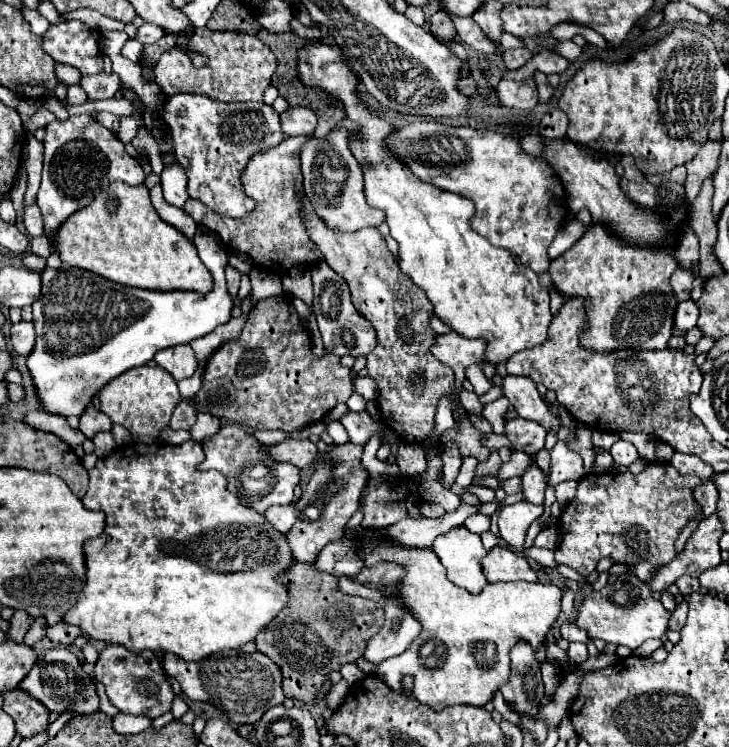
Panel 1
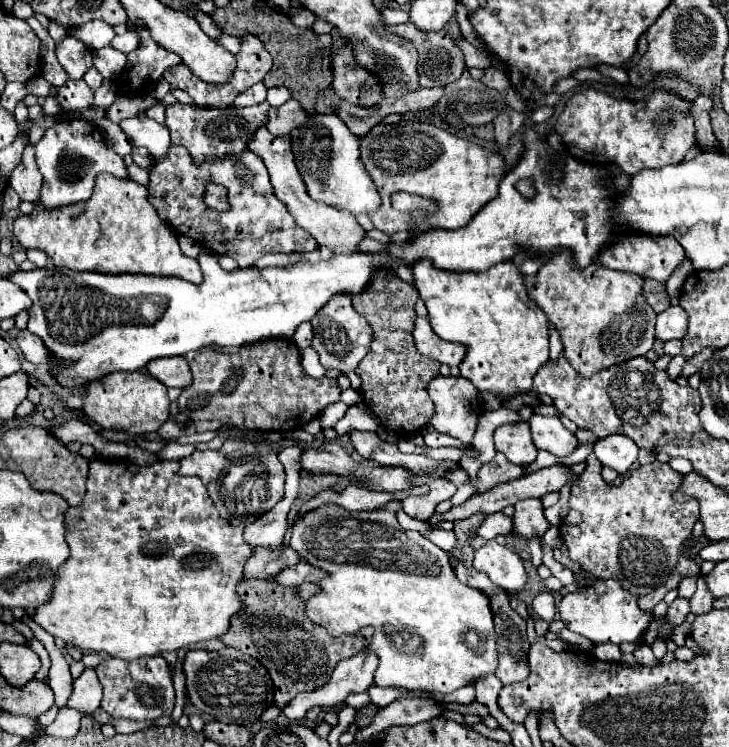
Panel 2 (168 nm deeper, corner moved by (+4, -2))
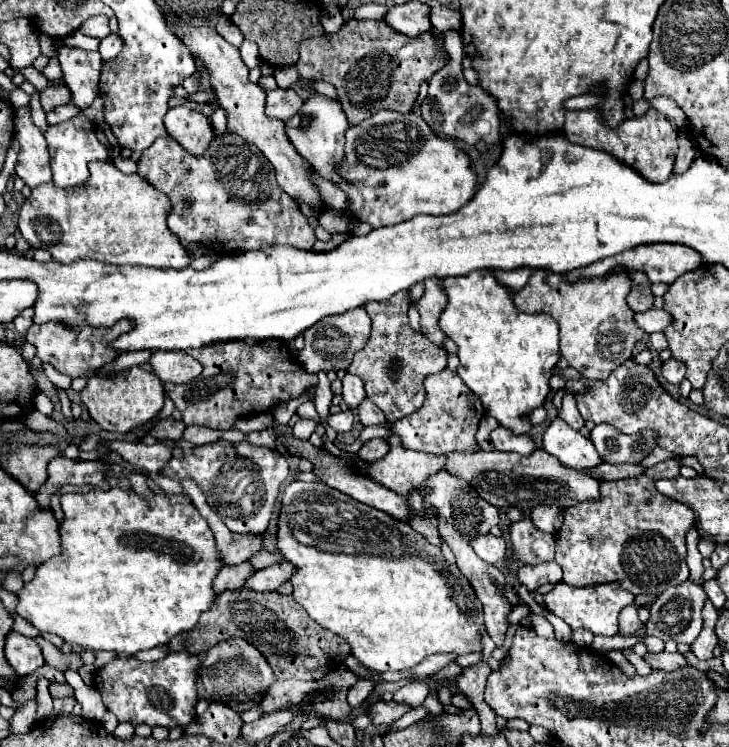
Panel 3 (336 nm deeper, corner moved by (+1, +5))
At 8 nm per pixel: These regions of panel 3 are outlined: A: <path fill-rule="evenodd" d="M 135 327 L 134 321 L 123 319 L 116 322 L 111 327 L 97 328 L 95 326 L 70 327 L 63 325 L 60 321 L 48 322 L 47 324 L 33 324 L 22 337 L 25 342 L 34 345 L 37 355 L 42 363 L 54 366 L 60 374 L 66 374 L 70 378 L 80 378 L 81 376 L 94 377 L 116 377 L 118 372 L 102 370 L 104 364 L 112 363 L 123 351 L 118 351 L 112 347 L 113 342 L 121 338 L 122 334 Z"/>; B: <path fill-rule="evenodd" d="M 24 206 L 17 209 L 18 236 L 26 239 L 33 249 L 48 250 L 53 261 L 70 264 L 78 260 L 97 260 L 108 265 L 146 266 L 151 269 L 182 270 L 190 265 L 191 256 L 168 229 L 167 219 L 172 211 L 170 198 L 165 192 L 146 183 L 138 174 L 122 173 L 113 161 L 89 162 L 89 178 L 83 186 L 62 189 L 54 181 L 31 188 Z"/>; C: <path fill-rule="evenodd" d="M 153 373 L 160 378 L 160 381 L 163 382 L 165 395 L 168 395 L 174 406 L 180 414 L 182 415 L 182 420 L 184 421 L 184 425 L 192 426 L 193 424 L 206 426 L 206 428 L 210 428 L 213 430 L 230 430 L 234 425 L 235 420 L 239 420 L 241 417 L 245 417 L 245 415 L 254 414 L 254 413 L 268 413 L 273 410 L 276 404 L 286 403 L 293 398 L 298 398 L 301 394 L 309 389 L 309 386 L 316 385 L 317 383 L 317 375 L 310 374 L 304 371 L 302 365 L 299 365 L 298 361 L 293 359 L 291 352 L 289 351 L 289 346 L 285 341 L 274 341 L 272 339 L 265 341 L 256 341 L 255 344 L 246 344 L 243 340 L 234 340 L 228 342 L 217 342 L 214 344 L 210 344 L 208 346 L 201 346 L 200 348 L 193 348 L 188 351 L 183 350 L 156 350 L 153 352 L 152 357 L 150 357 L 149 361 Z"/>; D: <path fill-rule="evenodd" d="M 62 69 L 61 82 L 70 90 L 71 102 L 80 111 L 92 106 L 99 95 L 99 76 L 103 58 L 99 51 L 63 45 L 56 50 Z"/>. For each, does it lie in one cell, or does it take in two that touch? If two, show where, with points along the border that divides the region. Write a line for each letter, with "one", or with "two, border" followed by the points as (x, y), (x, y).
A: one
B: one
C: two, border (186, 351), (201, 364), (201, 371), (194, 378), (183, 383), (163, 383)
D: one

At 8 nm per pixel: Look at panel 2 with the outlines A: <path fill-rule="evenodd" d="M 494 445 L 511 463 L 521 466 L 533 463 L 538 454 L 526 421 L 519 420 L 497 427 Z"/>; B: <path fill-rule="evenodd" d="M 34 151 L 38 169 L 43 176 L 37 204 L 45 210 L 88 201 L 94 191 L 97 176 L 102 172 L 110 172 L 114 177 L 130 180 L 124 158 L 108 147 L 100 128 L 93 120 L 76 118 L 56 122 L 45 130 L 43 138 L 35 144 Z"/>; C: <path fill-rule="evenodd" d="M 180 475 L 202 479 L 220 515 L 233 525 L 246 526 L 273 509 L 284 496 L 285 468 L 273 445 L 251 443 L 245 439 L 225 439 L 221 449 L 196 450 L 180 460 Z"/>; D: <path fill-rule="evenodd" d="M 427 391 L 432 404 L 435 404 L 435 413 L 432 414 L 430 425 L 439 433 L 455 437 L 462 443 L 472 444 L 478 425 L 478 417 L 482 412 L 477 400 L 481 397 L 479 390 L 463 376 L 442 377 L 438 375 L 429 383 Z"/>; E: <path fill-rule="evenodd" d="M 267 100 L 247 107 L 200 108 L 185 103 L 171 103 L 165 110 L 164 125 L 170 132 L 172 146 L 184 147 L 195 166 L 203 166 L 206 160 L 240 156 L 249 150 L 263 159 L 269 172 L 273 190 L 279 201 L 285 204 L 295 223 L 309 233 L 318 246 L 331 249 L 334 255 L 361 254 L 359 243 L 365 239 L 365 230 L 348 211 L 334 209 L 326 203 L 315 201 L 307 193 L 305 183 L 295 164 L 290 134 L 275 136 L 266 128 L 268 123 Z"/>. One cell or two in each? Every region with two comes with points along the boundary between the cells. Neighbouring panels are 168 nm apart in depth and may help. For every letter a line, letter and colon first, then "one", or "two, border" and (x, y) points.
A: one
B: one
C: one
D: one
E: two, border (265, 128), (262, 126), (254, 134), (248, 149)

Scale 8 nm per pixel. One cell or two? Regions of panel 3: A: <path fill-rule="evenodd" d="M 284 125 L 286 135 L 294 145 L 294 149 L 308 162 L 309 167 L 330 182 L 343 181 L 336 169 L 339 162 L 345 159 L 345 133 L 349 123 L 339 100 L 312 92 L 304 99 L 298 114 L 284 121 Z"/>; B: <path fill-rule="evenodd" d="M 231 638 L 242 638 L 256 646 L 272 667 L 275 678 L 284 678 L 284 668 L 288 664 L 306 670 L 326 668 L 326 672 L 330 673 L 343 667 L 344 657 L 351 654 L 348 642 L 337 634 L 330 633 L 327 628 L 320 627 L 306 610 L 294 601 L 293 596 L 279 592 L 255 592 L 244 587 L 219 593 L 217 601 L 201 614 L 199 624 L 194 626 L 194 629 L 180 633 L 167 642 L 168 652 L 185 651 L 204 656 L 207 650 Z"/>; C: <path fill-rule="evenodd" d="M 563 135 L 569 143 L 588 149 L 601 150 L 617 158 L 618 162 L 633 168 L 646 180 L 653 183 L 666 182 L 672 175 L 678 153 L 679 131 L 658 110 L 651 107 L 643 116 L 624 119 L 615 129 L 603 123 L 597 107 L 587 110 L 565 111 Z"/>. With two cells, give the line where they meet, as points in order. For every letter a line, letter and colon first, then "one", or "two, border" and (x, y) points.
A: one
B: one
C: one

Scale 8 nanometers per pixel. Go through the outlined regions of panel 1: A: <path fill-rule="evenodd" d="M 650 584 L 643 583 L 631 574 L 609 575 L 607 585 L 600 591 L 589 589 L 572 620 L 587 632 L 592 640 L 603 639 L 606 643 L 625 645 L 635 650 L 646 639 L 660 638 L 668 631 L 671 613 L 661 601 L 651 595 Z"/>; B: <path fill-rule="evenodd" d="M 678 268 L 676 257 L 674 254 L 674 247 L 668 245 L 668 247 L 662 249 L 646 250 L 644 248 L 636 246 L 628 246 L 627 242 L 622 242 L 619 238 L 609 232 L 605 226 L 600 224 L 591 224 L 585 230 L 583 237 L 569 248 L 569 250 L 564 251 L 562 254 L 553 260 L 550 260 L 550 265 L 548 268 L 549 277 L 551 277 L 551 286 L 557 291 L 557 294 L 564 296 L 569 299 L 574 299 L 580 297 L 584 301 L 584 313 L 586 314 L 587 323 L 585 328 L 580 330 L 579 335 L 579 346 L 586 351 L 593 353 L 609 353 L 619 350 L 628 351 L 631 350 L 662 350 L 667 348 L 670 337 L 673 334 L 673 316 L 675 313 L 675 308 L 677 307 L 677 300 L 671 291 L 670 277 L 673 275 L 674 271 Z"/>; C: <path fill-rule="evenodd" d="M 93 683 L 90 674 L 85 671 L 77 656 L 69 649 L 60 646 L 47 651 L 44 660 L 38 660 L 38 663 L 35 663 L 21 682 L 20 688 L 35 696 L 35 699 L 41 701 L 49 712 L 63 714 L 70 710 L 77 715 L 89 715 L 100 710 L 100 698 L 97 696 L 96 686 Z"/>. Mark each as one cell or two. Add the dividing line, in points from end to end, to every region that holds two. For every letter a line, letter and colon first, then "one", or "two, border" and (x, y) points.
A: one
B: one
C: one

